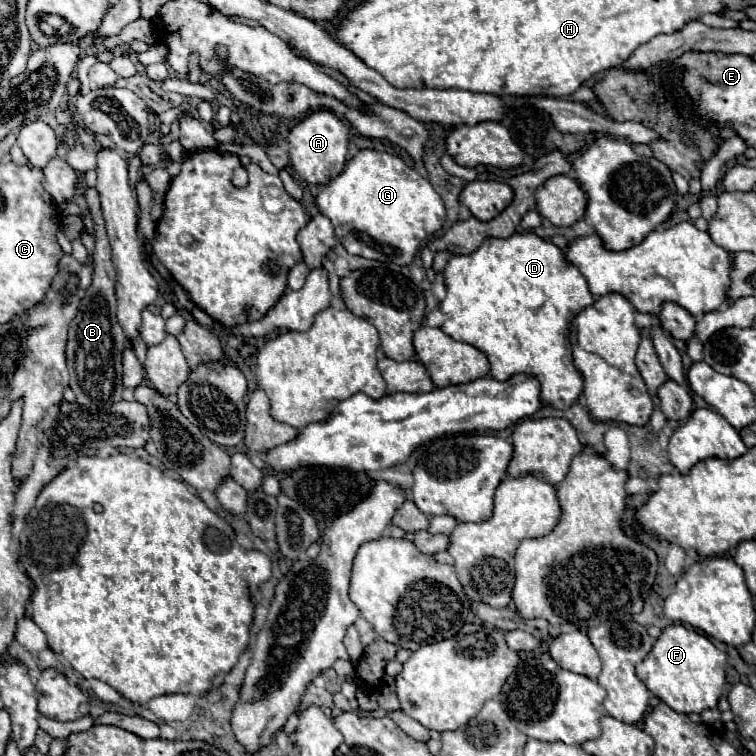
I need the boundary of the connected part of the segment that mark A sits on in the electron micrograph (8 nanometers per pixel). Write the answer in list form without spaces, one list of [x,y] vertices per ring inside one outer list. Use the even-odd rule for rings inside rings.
[[[319,110],[297,122],[289,136],[287,148],[291,156],[291,164],[301,182],[307,184],[327,184],[335,176],[339,176],[347,162],[347,146],[349,146],[349,126],[331,110]]]

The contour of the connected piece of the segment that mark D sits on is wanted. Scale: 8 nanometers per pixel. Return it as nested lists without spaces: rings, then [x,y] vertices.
[[[515,232],[509,238],[491,236],[483,240],[477,252],[467,256],[455,254],[443,270],[443,282],[447,288],[447,296],[439,306],[445,314],[443,332],[483,350],[491,362],[491,376],[495,380],[507,380],[519,372],[535,374],[541,382],[541,400],[561,410],[579,398],[583,392],[583,376],[573,364],[569,332],[573,316],[585,306],[591,306],[595,298],[587,288],[587,280],[565,258],[563,250],[533,232]]]

